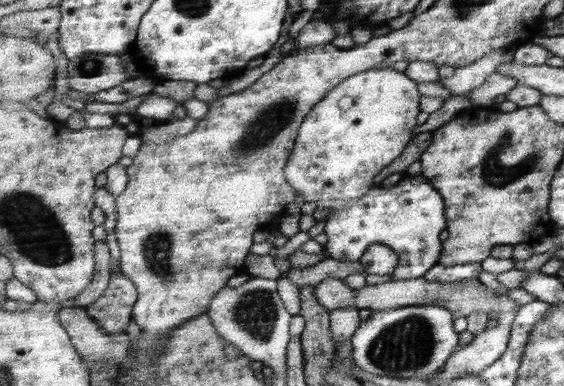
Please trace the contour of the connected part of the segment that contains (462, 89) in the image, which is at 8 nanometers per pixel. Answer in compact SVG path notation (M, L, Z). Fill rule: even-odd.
M520 46L497 49L475 61L475 63L456 68L455 74L449 78L441 78L441 84L449 88L451 95L459 96L469 94L475 88L483 85L487 78L499 70L505 62L515 60L515 50Z

